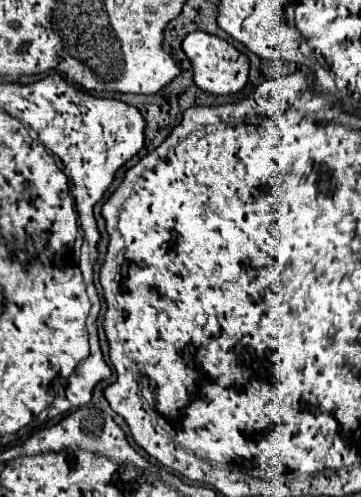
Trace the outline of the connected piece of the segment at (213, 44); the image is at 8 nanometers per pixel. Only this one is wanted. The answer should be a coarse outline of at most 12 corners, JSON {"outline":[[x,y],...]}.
{"outline":[[192,31],[182,49],[194,83],[214,95],[246,85],[250,61],[216,35]]}

